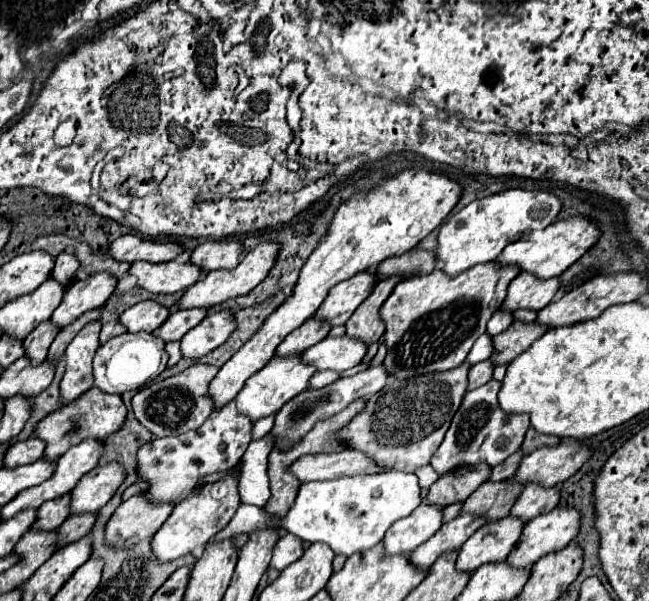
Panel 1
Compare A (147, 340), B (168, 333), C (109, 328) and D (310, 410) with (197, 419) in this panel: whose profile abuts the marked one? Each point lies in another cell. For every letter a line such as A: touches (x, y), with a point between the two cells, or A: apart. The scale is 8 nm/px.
A: touches (146, 385)
B: apart
C: apart
D: apart

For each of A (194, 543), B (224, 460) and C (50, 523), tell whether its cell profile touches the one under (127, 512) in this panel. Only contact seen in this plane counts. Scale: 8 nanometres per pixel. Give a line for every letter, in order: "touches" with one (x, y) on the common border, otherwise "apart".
A: touches (164, 521)
B: touches (157, 503)
C: apart

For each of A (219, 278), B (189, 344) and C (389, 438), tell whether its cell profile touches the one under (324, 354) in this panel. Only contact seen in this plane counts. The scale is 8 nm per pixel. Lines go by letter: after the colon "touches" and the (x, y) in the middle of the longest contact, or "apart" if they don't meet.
A: apart
B: apart
C: apart

